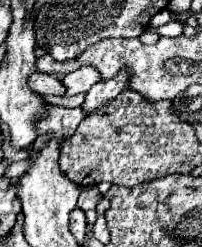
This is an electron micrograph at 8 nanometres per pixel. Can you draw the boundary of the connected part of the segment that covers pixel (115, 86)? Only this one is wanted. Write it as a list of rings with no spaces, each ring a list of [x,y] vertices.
[[[121,71],[117,77],[109,79],[109,81],[99,81],[97,85],[93,85],[85,97],[85,103],[83,103],[85,115],[91,115],[99,107],[113,101],[113,97],[119,95],[127,85],[129,85],[129,73],[127,71]]]

